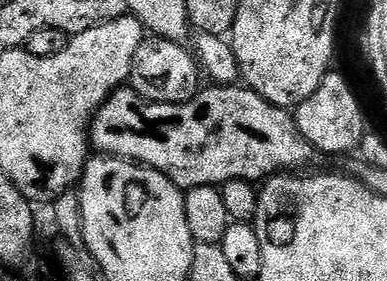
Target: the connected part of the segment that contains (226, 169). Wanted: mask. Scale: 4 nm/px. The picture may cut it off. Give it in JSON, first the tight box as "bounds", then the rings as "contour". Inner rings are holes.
{"bounds":[90,85,319,189],"contour":[[[129,85],[116,88],[90,123],[93,150],[143,163],[164,173],[183,189],[212,187],[237,179],[265,181],[279,173],[297,172],[294,171],[297,167],[306,167],[314,158],[319,158],[319,151],[300,133],[297,118],[287,108],[272,105],[245,85],[207,88],[207,91],[206,88],[199,90],[197,97],[187,103],[149,103]]]}

